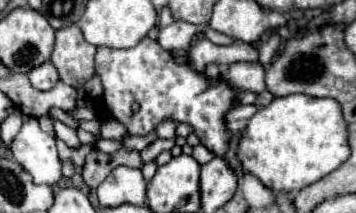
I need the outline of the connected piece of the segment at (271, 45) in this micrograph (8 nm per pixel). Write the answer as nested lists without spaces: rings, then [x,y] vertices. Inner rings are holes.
[[[274,34],[274,36],[270,36],[266,42],[262,42],[262,44],[258,46],[258,50],[260,50],[258,62],[262,62],[262,64],[266,66],[266,64],[272,60],[272,56],[276,54],[278,46],[280,46],[280,36],[278,36],[278,34]]]

